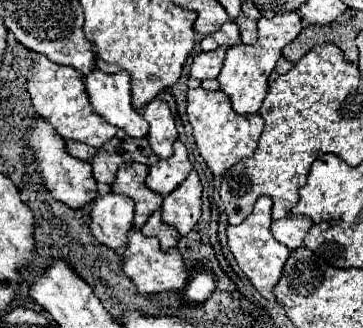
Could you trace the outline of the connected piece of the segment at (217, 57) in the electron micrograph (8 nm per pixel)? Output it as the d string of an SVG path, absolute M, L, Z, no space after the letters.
M218 47L214 51L208 53L200 53L198 57L194 57L192 69L190 69L190 77L202 81L202 79L216 79L222 63L224 63L224 55L226 55L228 47Z

